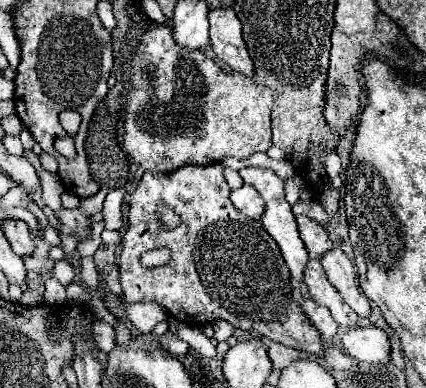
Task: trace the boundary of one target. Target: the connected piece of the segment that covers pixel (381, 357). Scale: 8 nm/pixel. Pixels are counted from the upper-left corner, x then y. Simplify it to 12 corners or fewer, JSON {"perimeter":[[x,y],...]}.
{"perimeter":[[374,325],[348,329],[342,347],[354,359],[386,363],[390,343]]}

